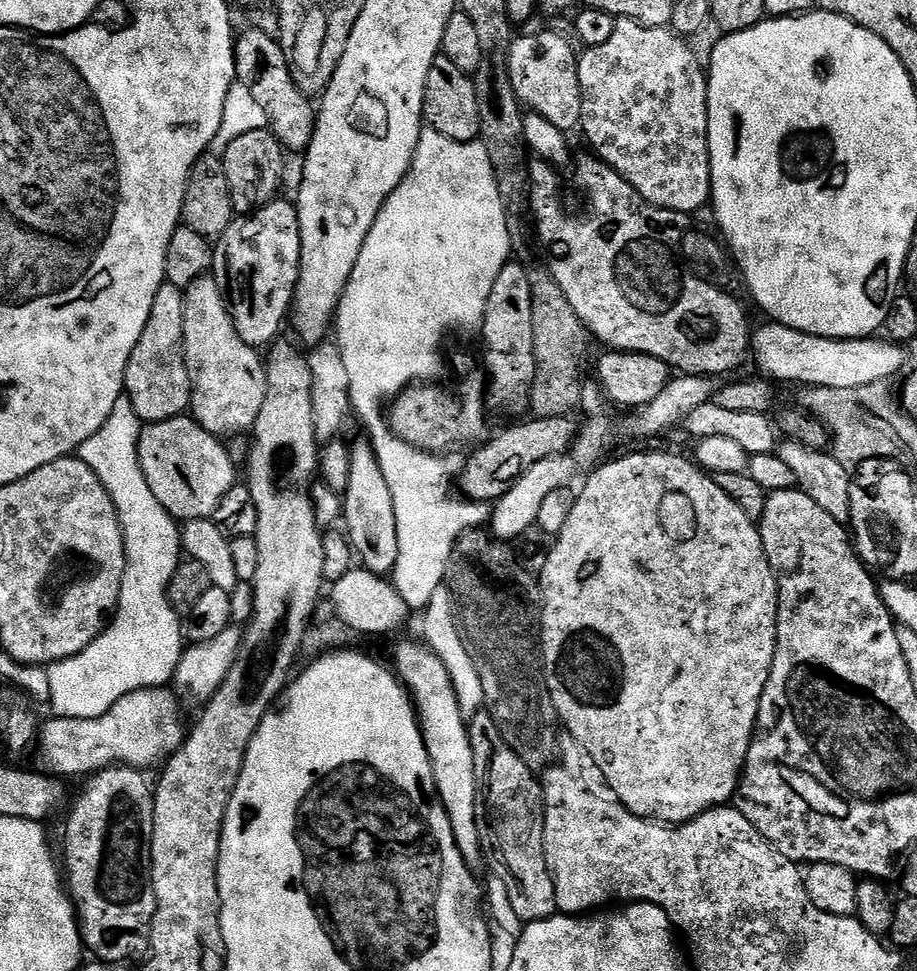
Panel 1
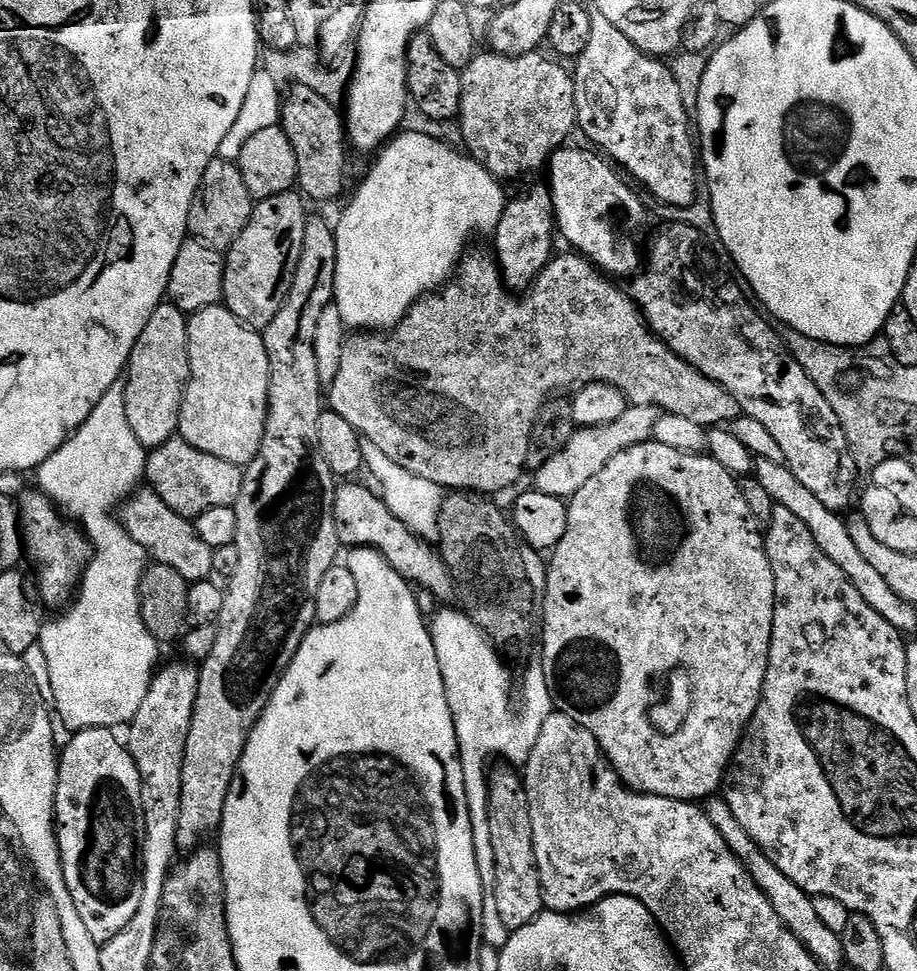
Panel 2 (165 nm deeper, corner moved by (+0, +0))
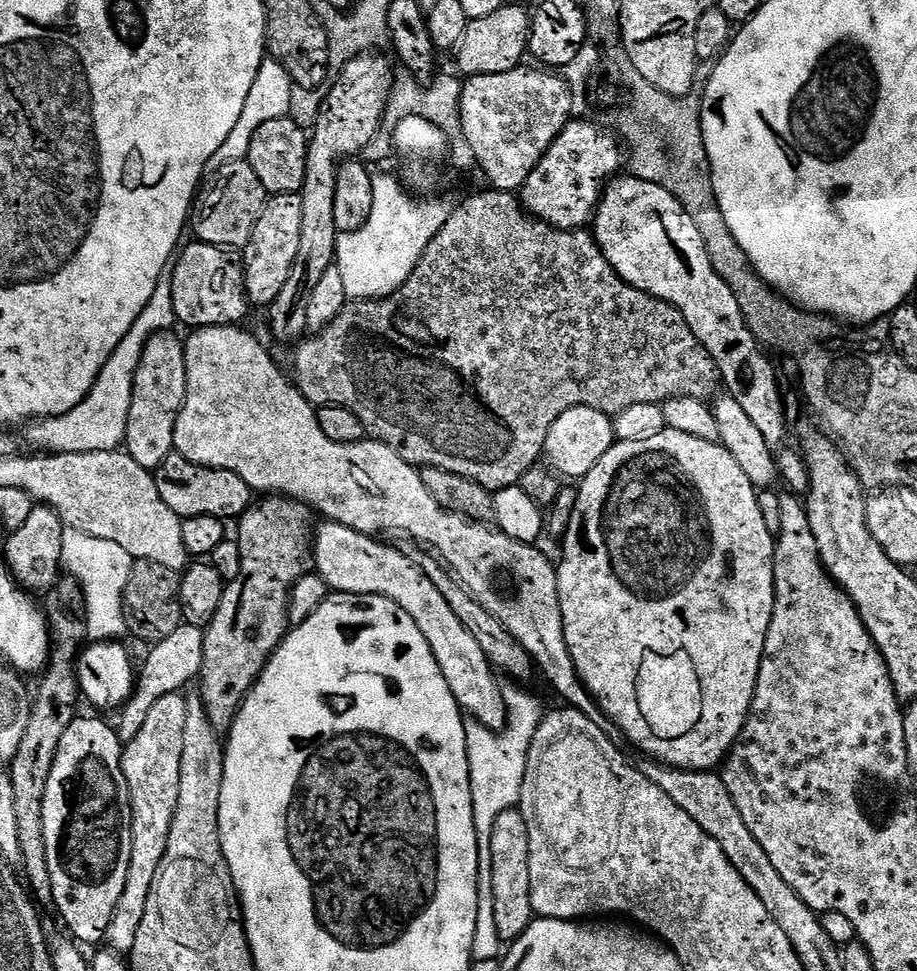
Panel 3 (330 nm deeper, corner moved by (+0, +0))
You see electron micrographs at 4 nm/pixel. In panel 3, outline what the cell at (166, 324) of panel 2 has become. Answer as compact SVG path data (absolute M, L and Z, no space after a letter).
M175 331L155 332L146 342L146 350L142 350L142 362L138 366L138 374L134 374L134 394L130 406L130 418L126 426L126 451L138 466L154 470L175 449L174 430L176 419L186 398L186 358L184 357L184 340L175 336Z

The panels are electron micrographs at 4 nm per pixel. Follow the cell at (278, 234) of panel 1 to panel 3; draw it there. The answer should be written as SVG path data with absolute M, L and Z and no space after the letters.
M294 192L272 196L264 207L262 218L258 218L258 226L254 226L254 234L250 234L250 242L242 249L249 305L256 307L257 304L264 310L272 305L278 294L282 294L282 286L286 286L286 278L290 278L294 258L298 258L298 238L301 234L302 198Z

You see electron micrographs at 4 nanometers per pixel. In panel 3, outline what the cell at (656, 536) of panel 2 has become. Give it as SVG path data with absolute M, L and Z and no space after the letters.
M665 427L662 434L654 434L654 438L642 438L638 442L626 442L621 440L613 444L612 449L602 458L598 458L598 466L590 470L578 484L576 493L576 505L574 514L570 518L568 528L564 531L562 543L564 543L564 553L556 564L556 581L558 582L558 598L560 599L560 609L562 610L562 626L564 627L564 637L566 646L570 650L570 658L580 675L580 681L584 683L584 688L596 700L596 705L604 713L609 721L620 727L620 732L649 760L656 760L660 764L666 764L670 768L681 768L691 772L706 772L723 765L727 755L736 745L736 740L740 737L740 731L748 721L748 711L752 708L752 700L756 697L756 683L758 682L758 670L762 662L764 653L764 643L766 634L770 630L770 618L774 614L774 554L776 553L776 537L766 530L766 521L762 519L762 510L758 510L758 498L756 497L758 489L746 478L746 473L742 471L742 466L734 462L734 454L726 450L723 444L714 441L704 441L702 438L696 438L691 434L684 434L680 430L674 430Z

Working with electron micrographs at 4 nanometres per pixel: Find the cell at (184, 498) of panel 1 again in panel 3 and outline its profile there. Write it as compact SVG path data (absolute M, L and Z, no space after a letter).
M173 450L161 464L154 469L158 494L162 494L162 502L174 510L181 518L190 516L218 516L221 518L239 518L252 507L254 493L238 474L221 468L207 468L201 464L190 462L185 456Z

